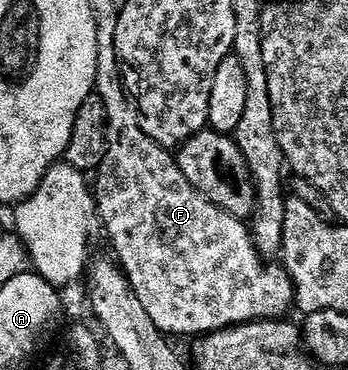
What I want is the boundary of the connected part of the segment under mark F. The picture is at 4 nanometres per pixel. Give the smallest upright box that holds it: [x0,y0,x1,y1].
[95,81,295,336]

